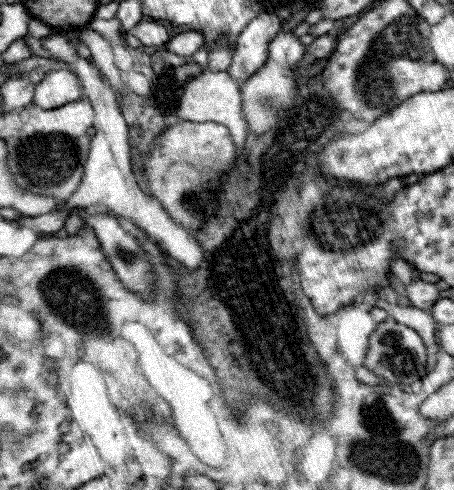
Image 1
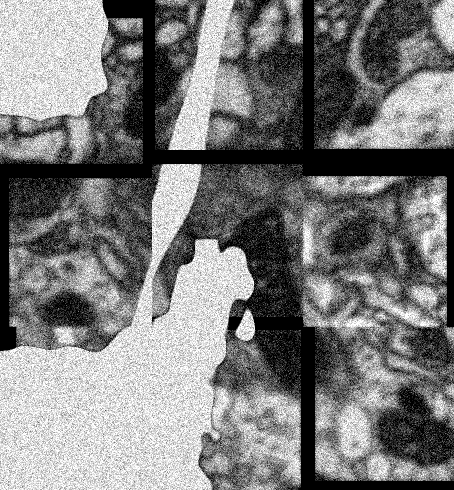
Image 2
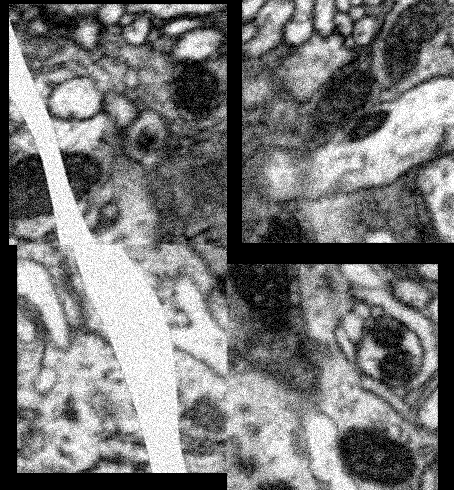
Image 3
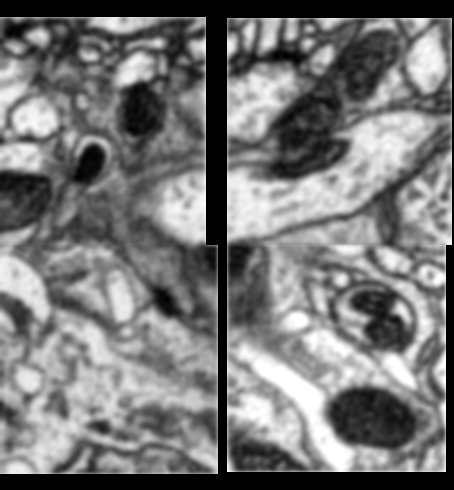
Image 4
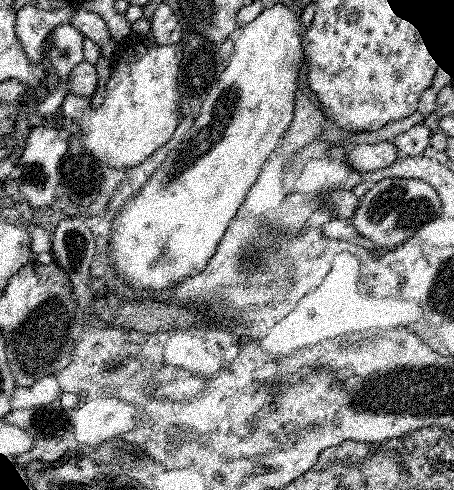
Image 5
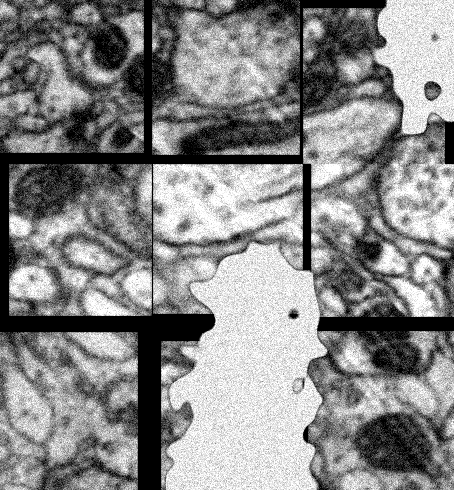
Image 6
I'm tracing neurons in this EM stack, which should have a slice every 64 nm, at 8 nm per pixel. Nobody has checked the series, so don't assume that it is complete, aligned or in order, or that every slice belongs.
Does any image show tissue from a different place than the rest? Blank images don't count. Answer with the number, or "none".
none

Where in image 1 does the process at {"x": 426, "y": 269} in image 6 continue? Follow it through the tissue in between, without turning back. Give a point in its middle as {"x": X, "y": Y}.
{"x": 448, "y": 312}

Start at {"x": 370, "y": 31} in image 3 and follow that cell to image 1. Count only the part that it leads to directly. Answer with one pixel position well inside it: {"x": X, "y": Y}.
{"x": 323, "y": 47}

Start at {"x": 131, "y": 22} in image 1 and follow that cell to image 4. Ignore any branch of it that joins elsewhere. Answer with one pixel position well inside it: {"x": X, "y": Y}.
{"x": 89, "y": 56}

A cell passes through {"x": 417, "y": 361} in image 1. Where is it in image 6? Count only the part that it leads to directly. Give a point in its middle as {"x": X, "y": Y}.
{"x": 380, "y": 343}

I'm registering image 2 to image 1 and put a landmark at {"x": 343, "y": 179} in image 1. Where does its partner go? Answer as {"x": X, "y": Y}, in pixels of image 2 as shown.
{"x": 345, "y": 187}

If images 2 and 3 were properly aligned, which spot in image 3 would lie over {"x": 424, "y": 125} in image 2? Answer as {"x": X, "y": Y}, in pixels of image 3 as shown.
{"x": 432, "y": 133}

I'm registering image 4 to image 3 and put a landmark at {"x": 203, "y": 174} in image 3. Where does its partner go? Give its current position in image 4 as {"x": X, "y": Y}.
{"x": 143, "y": 198}

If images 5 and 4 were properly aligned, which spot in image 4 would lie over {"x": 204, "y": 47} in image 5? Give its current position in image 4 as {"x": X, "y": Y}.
{"x": 340, "y": 100}

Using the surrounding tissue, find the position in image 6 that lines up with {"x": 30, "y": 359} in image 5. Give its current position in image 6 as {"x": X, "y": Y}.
{"x": 26, "y": 195}

